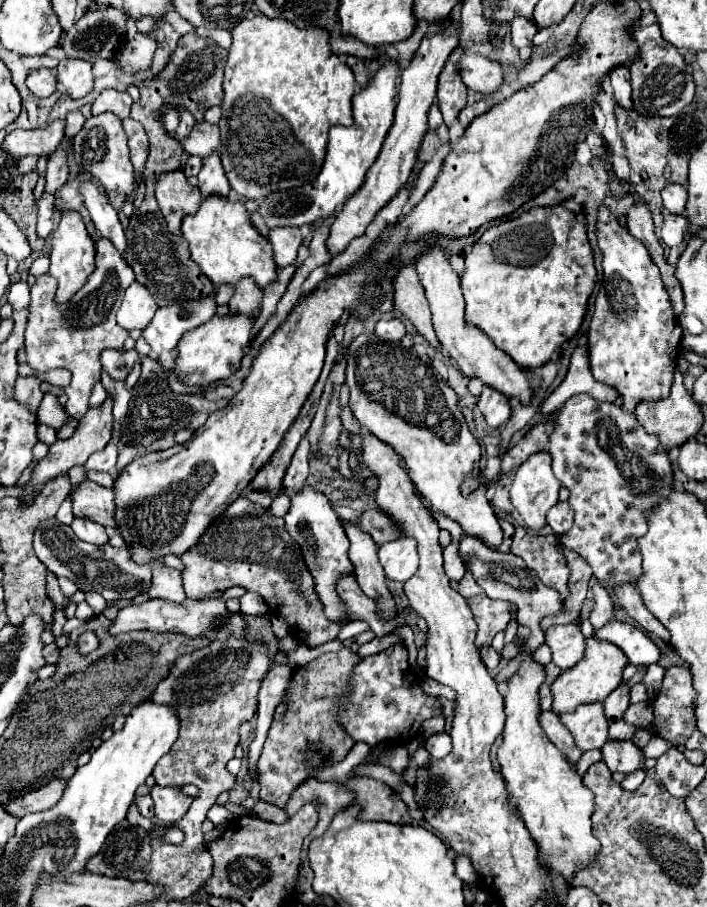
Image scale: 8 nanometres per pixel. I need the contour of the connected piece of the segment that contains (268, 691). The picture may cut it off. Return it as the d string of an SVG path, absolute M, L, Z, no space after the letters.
M276 663L276 665L272 665L272 669L268 671L268 675L262 681L262 689L258 693L258 715L256 715L258 723L256 723L254 739L252 739L250 749L248 749L248 763L250 763L252 775L256 773L256 761L260 757L260 749L268 737L274 709L282 701L286 689L288 689L290 677L292 677L292 669L288 665Z

